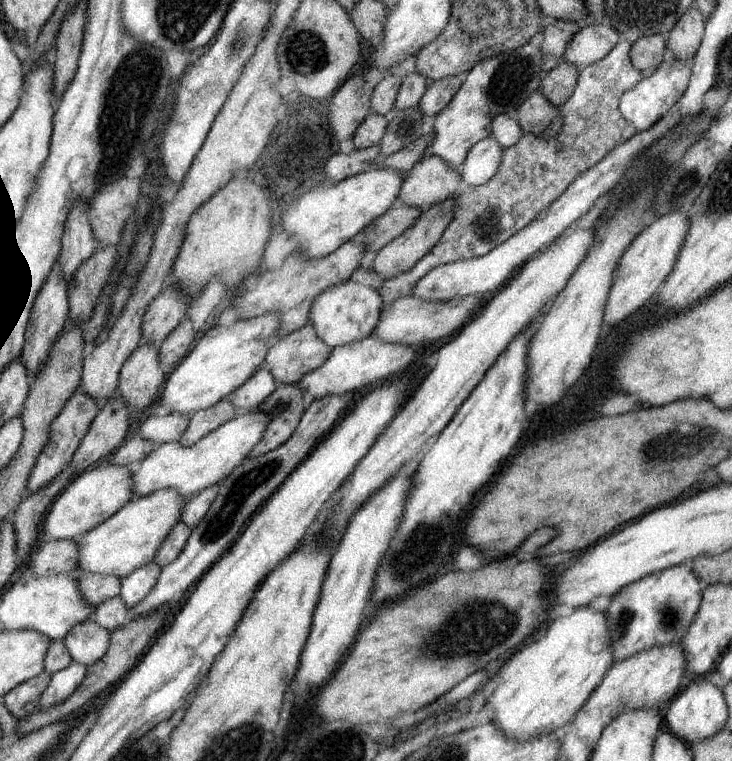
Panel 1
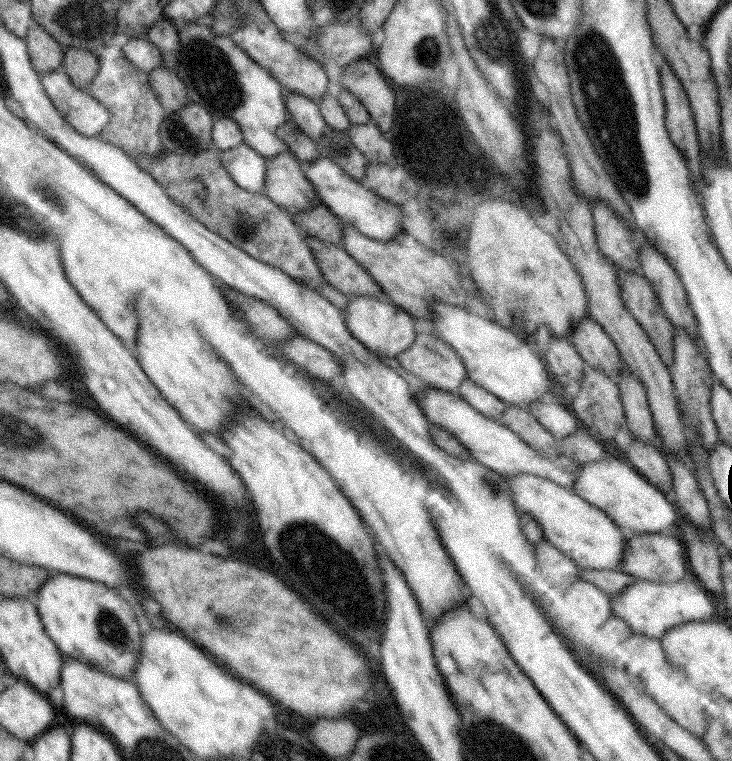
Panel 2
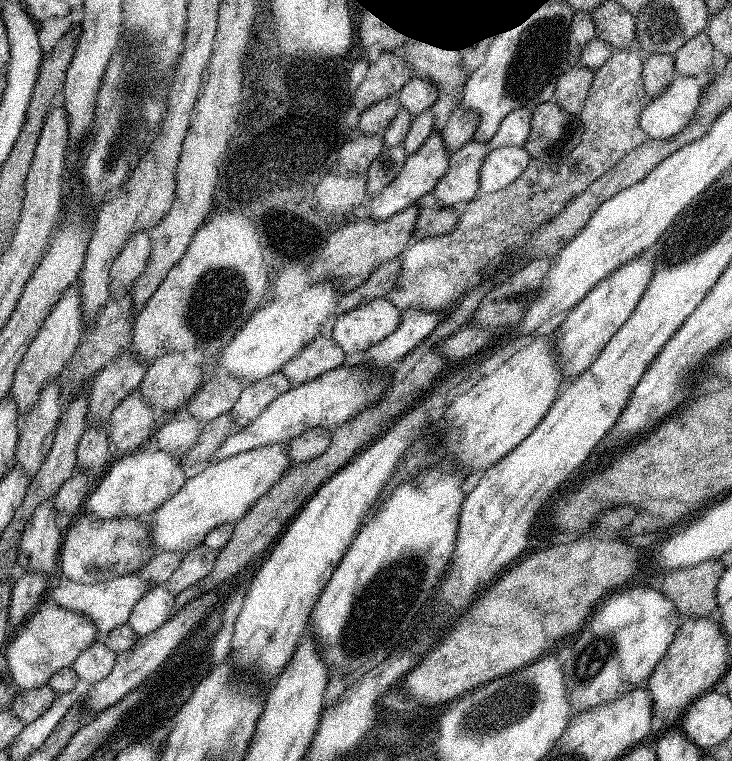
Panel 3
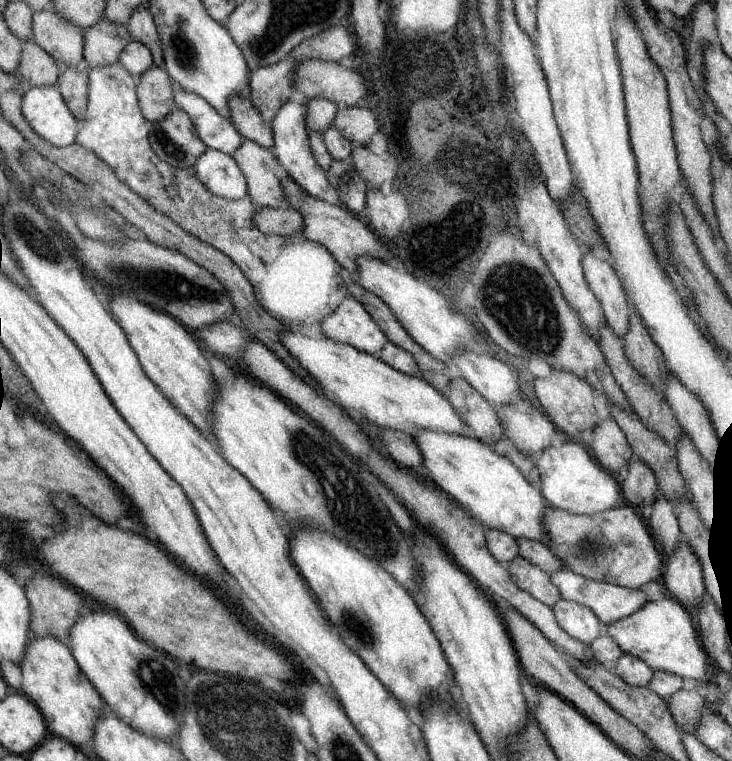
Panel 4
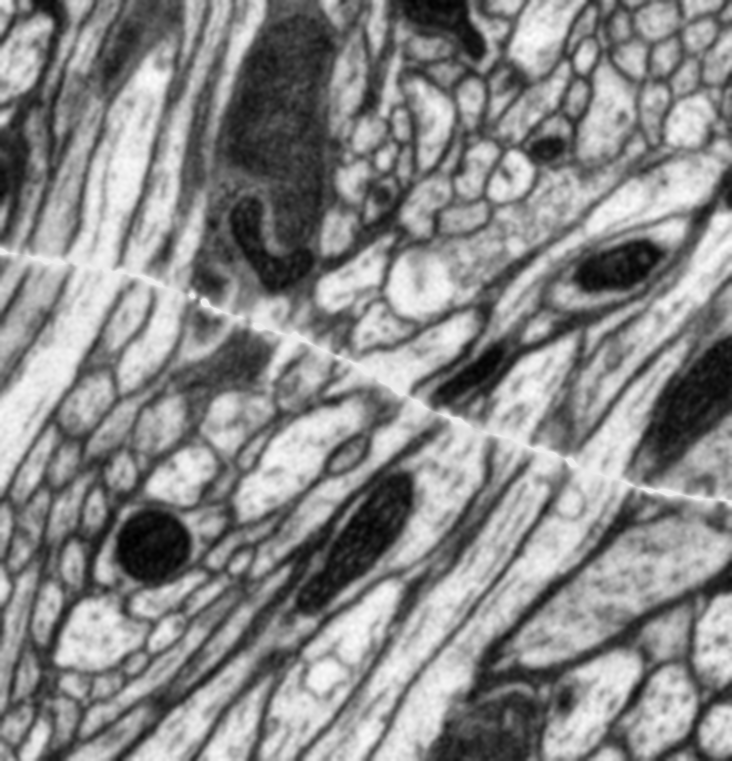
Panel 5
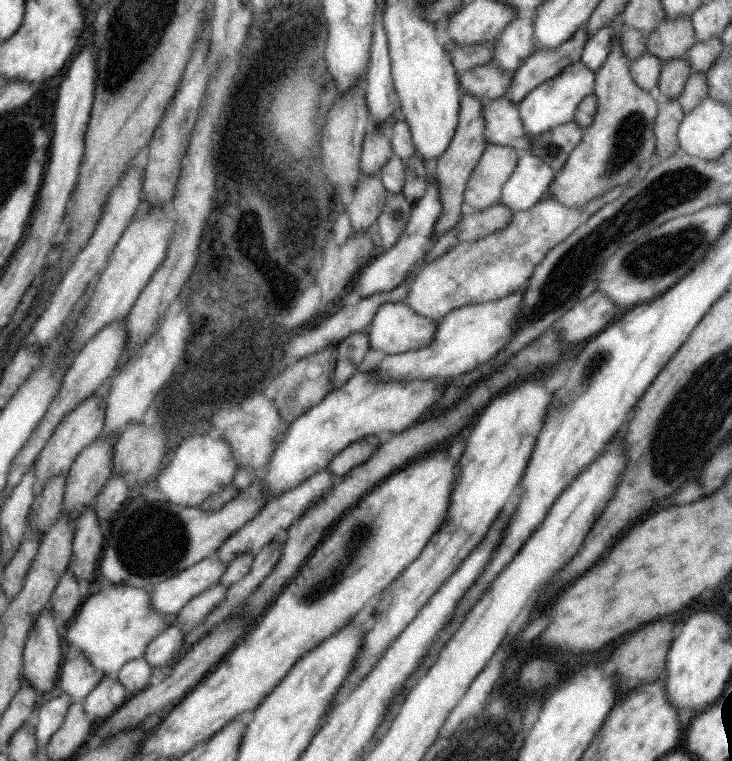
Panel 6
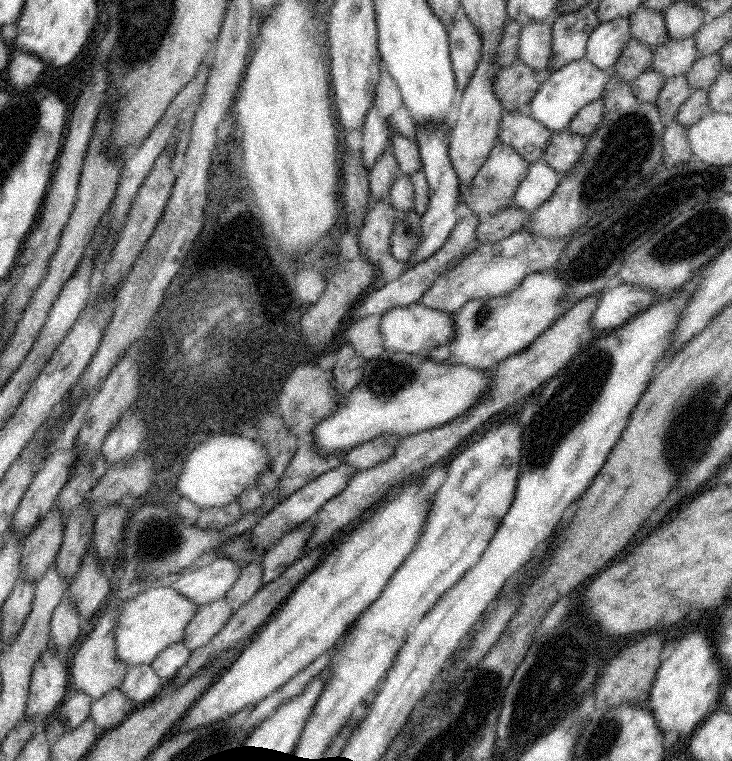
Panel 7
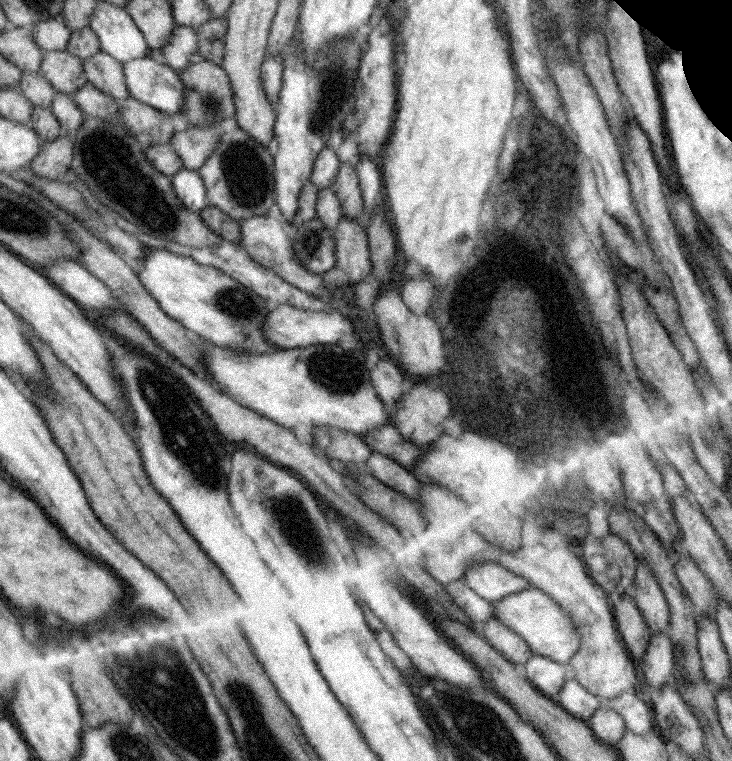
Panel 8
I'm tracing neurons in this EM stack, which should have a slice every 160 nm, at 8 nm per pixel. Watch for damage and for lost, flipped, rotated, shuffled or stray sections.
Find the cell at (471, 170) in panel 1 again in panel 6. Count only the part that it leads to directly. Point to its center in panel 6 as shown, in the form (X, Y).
(533, 178)

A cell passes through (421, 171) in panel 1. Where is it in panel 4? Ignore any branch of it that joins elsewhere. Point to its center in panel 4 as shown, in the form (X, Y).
(259, 169)

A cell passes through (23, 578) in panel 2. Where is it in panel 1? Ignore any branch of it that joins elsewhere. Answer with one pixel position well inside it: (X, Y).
(726, 570)

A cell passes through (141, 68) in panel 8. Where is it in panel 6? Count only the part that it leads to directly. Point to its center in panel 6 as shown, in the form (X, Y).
(555, 102)

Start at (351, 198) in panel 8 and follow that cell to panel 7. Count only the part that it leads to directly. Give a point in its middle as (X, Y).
(384, 174)

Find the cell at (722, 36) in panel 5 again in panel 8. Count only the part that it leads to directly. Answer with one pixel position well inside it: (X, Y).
(10, 104)

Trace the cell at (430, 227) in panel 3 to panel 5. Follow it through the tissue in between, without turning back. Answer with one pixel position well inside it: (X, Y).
(457, 220)

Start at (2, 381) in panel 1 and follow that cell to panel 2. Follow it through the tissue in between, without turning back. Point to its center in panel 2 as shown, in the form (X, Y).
(725, 414)

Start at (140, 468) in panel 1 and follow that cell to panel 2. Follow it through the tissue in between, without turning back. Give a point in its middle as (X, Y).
(488, 443)

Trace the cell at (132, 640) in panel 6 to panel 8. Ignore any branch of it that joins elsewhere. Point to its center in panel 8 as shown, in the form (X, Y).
(547, 632)

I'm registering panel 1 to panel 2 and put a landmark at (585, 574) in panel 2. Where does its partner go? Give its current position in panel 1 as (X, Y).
(151, 570)

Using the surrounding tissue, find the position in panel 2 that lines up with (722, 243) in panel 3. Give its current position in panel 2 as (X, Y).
(4, 239)

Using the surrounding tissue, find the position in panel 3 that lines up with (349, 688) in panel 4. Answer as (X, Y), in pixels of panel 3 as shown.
(382, 688)

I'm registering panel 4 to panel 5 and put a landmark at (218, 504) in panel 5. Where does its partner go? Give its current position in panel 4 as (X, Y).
(519, 502)

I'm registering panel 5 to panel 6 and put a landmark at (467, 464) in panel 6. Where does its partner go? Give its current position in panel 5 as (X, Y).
(473, 466)

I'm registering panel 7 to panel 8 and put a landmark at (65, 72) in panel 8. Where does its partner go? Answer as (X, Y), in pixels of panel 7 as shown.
(674, 75)

